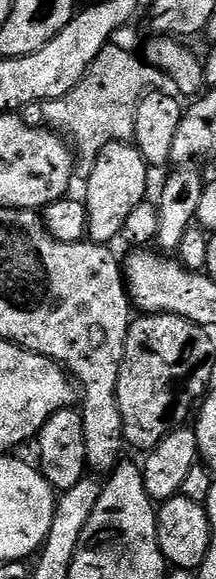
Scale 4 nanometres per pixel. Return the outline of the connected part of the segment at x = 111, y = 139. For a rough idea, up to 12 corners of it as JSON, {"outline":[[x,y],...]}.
{"outline":[[118,42],[69,94],[46,100],[52,129],[91,162],[134,141],[137,106],[171,79]]}

